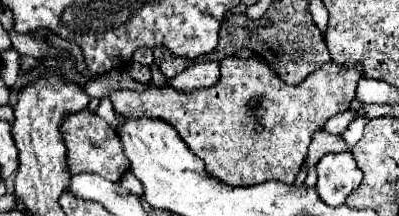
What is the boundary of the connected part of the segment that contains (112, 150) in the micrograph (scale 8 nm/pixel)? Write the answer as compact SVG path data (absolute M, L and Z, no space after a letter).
M82 110L78 114L70 114L62 126L60 132L64 136L64 144L66 144L66 166L68 172L72 172L72 176L82 174L82 172L94 172L104 176L110 182L120 182L122 174L128 172L130 162L126 160L126 154L122 152L122 144L118 144L118 136L114 136L114 130L96 114Z

